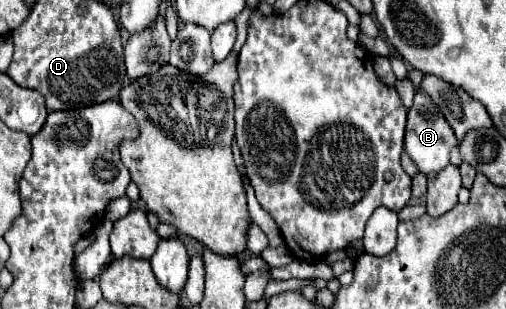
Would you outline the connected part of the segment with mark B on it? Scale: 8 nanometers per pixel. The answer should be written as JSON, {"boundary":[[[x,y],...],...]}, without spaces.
{"boundary":[[[415,92],[413,106],[409,108],[409,118],[407,118],[407,132],[405,132],[405,152],[411,156],[415,166],[419,168],[421,174],[431,176],[441,172],[449,164],[449,152],[457,146],[455,132],[439,112],[439,108],[427,98],[423,92]]]}

